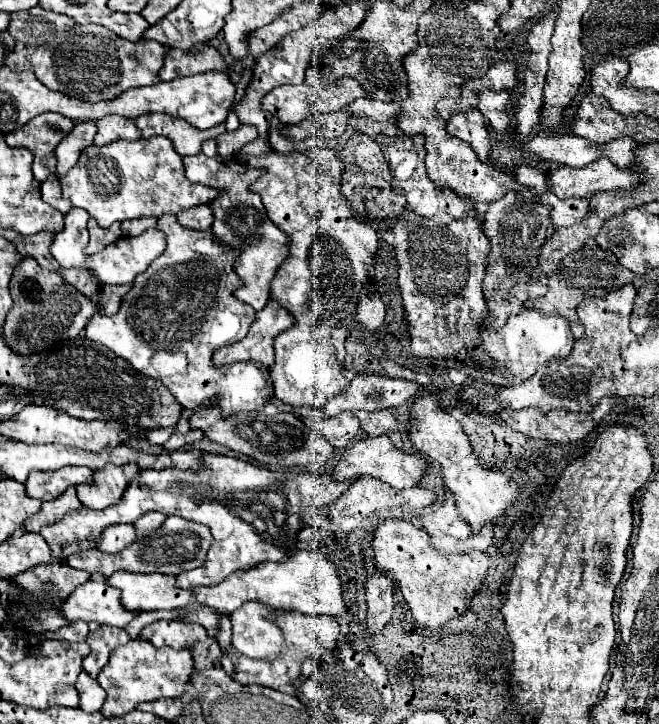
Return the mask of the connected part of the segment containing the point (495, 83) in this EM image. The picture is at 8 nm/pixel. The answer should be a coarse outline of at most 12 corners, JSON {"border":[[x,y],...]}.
{"border":[[513,62],[493,64],[483,90],[509,90],[517,82]]}

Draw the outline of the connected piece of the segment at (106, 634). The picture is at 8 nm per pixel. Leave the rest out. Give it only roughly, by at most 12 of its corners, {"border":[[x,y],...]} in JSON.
{"border":[[107,625],[89,632],[91,654],[83,670],[97,680],[101,664],[120,645],[122,629]]}

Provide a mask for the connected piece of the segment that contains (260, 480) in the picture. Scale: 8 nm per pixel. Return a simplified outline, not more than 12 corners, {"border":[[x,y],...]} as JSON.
{"border":[[207,454],[139,470],[121,502],[39,534],[53,560],[149,510],[205,524],[207,560],[177,586],[297,552],[305,510],[345,484]]}

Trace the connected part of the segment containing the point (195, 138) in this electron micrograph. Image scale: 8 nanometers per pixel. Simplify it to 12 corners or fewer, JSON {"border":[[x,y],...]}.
{"border":[[145,114],[135,124],[143,138],[169,138],[177,154],[201,152],[203,140],[217,138],[225,124],[197,130],[183,119]]}

